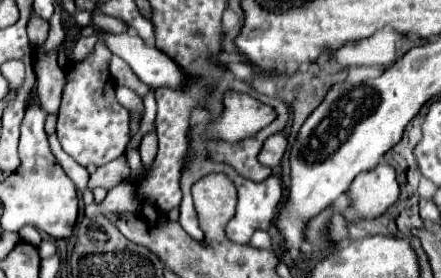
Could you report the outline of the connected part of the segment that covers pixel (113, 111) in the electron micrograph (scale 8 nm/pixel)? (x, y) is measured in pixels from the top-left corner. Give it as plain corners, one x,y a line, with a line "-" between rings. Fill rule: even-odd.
99,41
89,59
67,69
67,85
57,119
57,137
63,151
83,167
99,167
121,157
129,143
129,111
115,99
115,87
107,71
109,59
111,53
107,53
107,47

